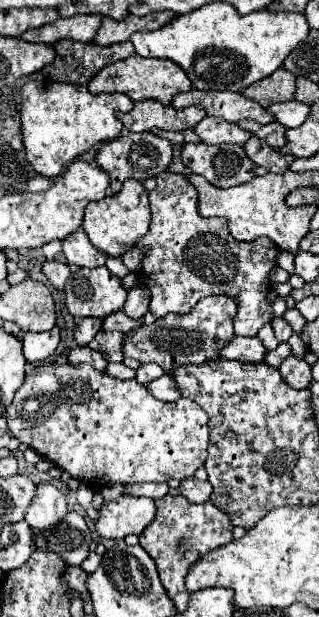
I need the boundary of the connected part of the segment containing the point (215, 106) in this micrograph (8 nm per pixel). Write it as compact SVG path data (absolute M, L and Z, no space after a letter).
M191 89L187 93L179 93L173 99L173 105L177 109L197 105L197 107L203 107L207 111L207 115L223 117L225 121L231 121L231 123L239 123L243 119L253 119L261 125L267 125L267 123L275 121L275 117L267 109L263 109L255 101L243 97L241 93L235 93L235 91L199 91L199 89Z

